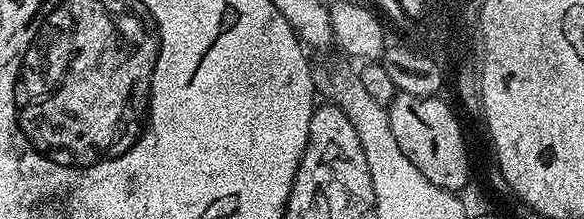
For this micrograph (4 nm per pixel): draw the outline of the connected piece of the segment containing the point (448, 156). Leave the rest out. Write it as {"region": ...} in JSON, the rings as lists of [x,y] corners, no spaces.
{"region":[[[396,92],[390,105],[386,106],[389,127],[397,138],[397,147],[409,155],[409,163],[442,189],[460,191],[471,177],[471,161],[467,158],[467,141],[463,129],[455,118],[456,110],[446,105],[446,100],[437,97],[418,97],[408,93]]]}

